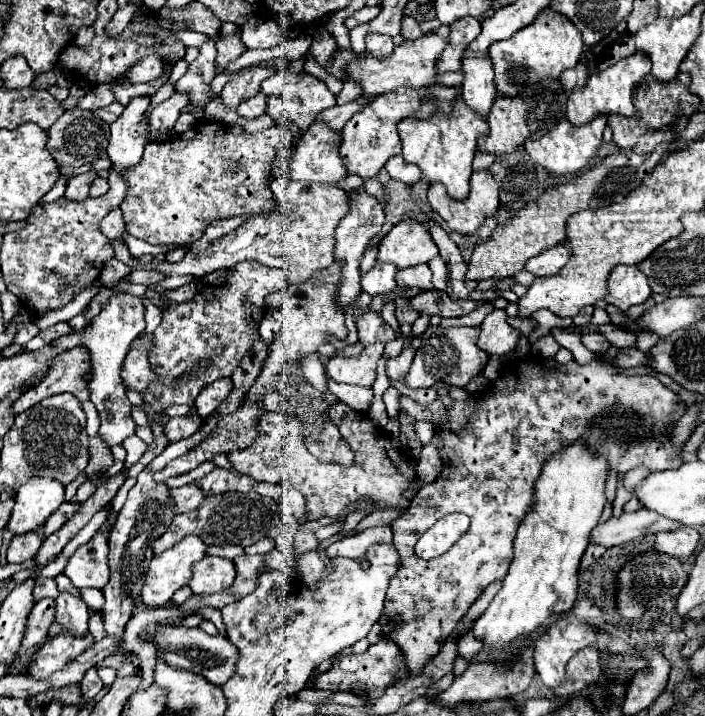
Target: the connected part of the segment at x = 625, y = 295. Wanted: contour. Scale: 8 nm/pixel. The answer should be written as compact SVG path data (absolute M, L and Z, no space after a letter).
M617 266L607 282L609 294L605 296L605 300L621 310L627 310L635 304L643 304L647 298L651 298L649 282L637 266Z

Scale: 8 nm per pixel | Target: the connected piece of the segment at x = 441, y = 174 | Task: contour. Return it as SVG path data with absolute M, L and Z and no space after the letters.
M461 98L455 102L451 114L437 112L427 120L405 118L399 122L399 138L403 142L405 162L417 164L429 184L443 184L453 200L465 200L465 196L469 196L469 178L473 174L471 162L477 152L477 140L479 136L487 136L487 132L487 120L477 116Z

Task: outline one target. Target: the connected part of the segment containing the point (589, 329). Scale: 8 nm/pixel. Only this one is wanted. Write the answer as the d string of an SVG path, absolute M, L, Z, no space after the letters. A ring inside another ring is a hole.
M588 323L586 326L578 327L574 325L574 330L582 335L599 332L608 339L608 341L619 349L632 348L635 346L637 335L624 331L618 326L609 323L601 326L595 326Z

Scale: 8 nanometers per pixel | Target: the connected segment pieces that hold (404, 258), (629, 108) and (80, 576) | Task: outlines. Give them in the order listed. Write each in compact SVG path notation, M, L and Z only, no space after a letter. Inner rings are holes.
M401 220L381 240L377 260L395 264L403 270L417 264L427 264L437 254L439 250L423 224L417 220Z
M635 52L633 56L627 56L625 60L619 60L617 64L609 66L601 74L589 76L589 80L583 88L575 88L571 92L571 96L567 100L567 120L573 126L585 126L597 116L609 116L609 114L633 116L637 112L635 104L633 104L637 84L641 84L649 72L651 72L649 58L641 52Z
M97 530L97 534L69 558L65 566L65 574L73 582L75 588L103 588L109 582L109 534L105 530Z

